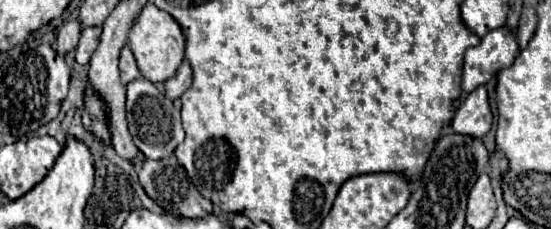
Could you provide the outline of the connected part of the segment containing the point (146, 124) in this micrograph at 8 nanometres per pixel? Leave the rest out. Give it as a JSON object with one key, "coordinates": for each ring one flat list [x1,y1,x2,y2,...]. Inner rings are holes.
{"coordinates":[[136,79,126,85,126,119,136,147,148,159,164,159,172,155,174,149,184,141,180,111,176,111,172,101,164,93,160,93,148,79]]}

